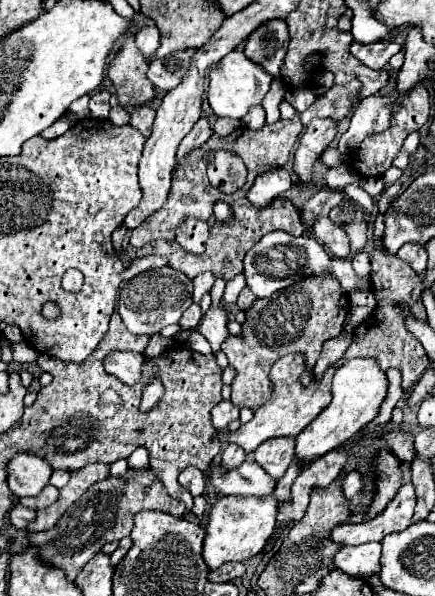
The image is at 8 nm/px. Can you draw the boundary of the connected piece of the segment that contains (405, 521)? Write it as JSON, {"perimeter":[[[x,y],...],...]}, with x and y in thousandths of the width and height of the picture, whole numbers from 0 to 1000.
{"perimeter":[[[929,810],[892,851],[860,871],[837,878],[782,881],[759,894],[768,911],[786,914],[832,914],[851,908],[878,908],[887,898],[929,891],[947,878],[956,847],[956,831],[947,810]]]}

